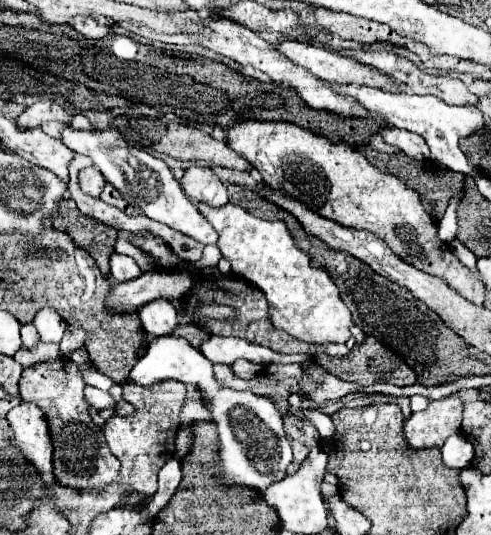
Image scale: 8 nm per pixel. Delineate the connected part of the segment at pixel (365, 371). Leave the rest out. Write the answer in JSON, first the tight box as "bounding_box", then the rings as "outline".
{"bounding_box":[316,336,416,386],"outline":[[[366,336],[366,340],[362,344],[356,344],[350,350],[350,354],[344,358],[332,358],[326,354],[318,354],[316,362],[322,364],[326,370],[330,370],[340,380],[354,382],[358,386],[372,386],[376,382],[388,382],[394,386],[408,386],[408,384],[414,384],[414,380],[416,380],[416,372],[404,360],[398,360],[398,356],[394,356],[374,336]]]}

